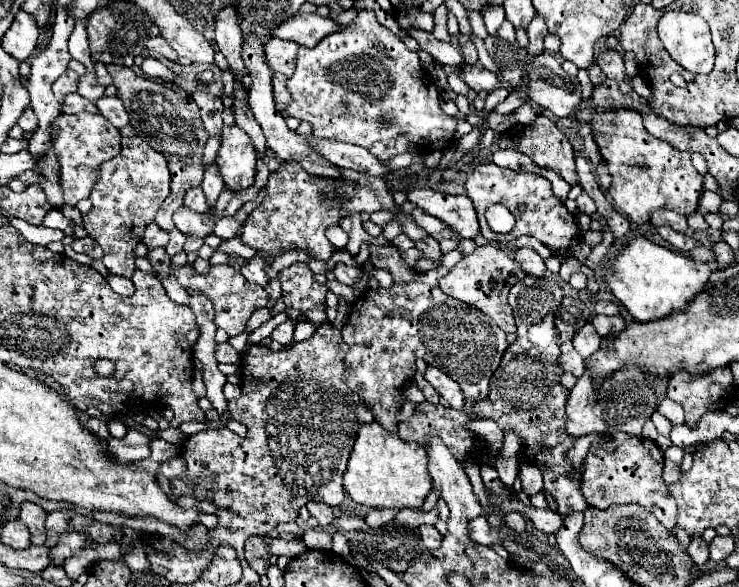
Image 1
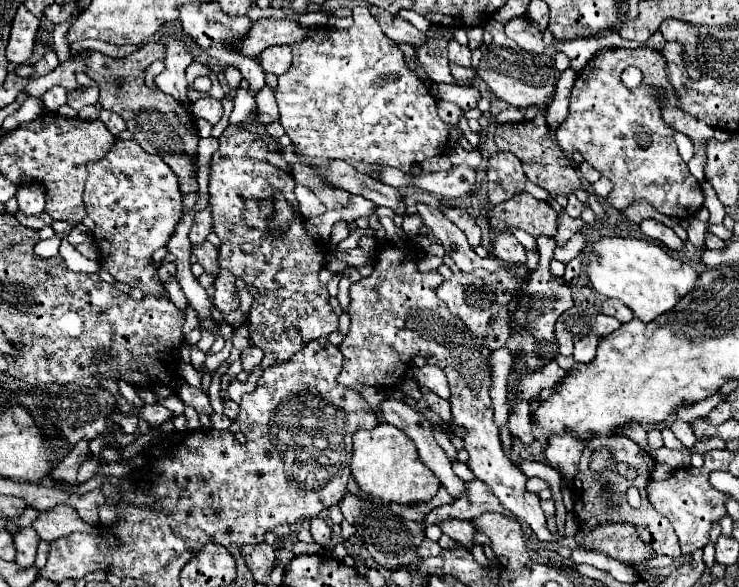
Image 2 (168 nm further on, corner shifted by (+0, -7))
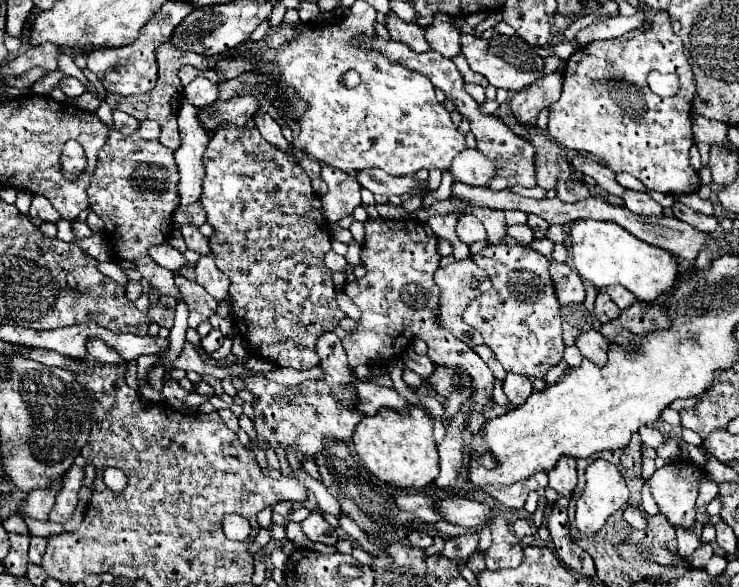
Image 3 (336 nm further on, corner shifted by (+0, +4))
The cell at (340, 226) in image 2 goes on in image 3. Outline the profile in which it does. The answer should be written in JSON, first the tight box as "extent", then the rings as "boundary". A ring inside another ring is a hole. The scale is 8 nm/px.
{"extent":[322,166,360,224],"boundary":[[[322,166],[322,180],[328,184],[328,194],[322,196],[322,214],[332,224],[350,216],[360,206],[360,184],[350,174]]]}

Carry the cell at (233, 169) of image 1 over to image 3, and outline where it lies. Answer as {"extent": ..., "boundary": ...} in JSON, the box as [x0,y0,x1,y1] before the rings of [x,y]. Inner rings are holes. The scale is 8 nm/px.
{"extent":[200,124,344,370],"boundary":[[[220,124],[212,134],[210,134],[210,144],[206,150],[206,176],[204,176],[204,184],[202,184],[202,196],[200,202],[206,210],[206,222],[214,226],[216,234],[210,236],[210,250],[216,258],[216,266],[230,278],[230,304],[232,304],[232,320],[236,324],[236,328],[240,330],[242,338],[248,340],[248,348],[252,354],[262,356],[266,360],[270,360],[272,364],[280,366],[280,368],[294,368],[294,370],[310,370],[318,364],[318,356],[314,352],[314,344],[318,340],[318,336],[322,332],[334,330],[338,326],[338,322],[344,318],[344,312],[338,308],[336,304],[336,288],[332,284],[332,270],[326,268],[324,264],[324,254],[326,250],[330,250],[330,238],[318,238],[316,232],[326,230],[328,224],[320,212],[320,198],[314,194],[312,186],[310,186],[310,178],[308,174],[290,158],[286,158],[284,152],[280,152],[278,148],[274,148],[272,144],[268,144],[262,134],[258,132],[258,128],[238,128],[234,124]]]}

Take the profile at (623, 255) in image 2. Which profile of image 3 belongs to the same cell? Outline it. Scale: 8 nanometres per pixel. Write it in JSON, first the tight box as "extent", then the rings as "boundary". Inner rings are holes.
{"extent":[570,220,678,302],"boundary":[[[578,220],[570,228],[570,246],[572,246],[572,266],[582,280],[604,288],[610,284],[622,284],[630,290],[640,302],[654,302],[658,296],[670,294],[678,278],[678,260],[674,254],[664,248],[650,246],[640,238],[626,232],[614,222],[596,222],[596,220]]]}

